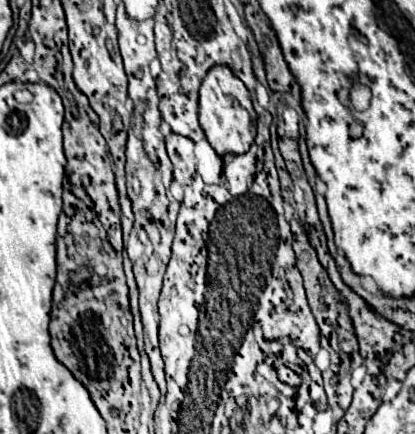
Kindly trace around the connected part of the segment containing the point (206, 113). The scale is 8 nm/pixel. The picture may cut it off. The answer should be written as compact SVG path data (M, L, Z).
M217 64L213 66L199 90L199 124L209 140L209 144L215 148L217 154L241 154L247 152L249 146L255 140L255 124L257 114L253 110L253 102L249 98L249 90L245 84L231 72L231 68Z

